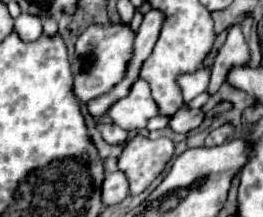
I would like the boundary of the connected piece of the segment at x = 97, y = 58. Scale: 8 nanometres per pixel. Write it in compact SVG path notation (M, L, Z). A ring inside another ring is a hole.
M105 24L105 26L89 26L77 40L75 56L71 62L73 68L73 94L79 102L89 102L105 92L109 92L117 82L123 80L127 62L133 50L133 38L129 26L123 24Z

